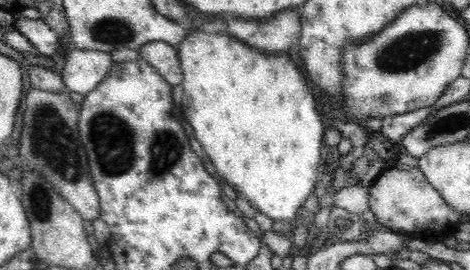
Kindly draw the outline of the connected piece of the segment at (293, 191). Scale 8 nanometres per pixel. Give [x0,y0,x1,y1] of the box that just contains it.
[176,29,328,228]

